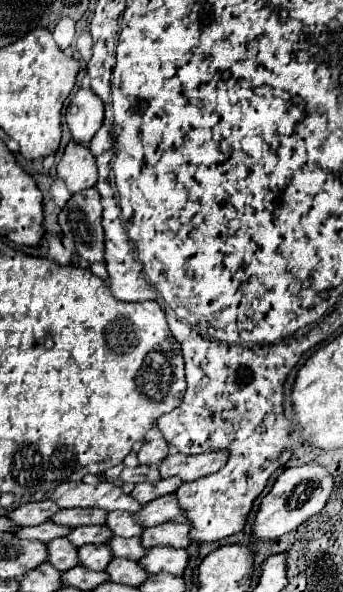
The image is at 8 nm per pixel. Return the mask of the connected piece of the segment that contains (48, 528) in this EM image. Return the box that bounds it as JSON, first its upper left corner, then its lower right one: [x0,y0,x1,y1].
[16,521,70,543]

